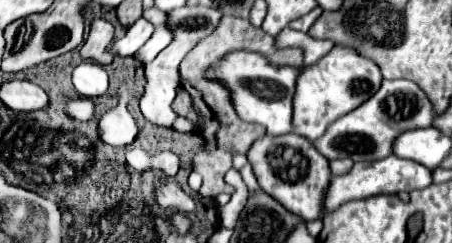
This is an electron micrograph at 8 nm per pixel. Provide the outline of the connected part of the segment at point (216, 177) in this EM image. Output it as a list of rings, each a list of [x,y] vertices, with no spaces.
[[[223,17],[217,31],[213,31],[213,35],[205,37],[181,63],[181,85],[191,93],[193,97],[193,105],[195,111],[199,115],[199,119],[193,123],[185,117],[177,117],[173,123],[173,129],[179,133],[195,133],[199,137],[203,137],[205,141],[205,149],[201,153],[197,153],[197,157],[193,159],[193,171],[203,175],[203,183],[201,186],[201,195],[203,197],[217,197],[219,193],[227,193],[232,195],[233,187],[225,183],[225,173],[233,167],[233,153],[247,153],[247,149],[251,147],[251,143],[255,139],[259,139],[265,129],[261,125],[255,123],[247,123],[243,119],[237,117],[237,113],[233,111],[229,93],[225,91],[225,87],[219,87],[219,83],[213,83],[209,79],[203,77],[203,71],[217,63],[225,53],[233,51],[233,49],[249,49],[249,51],[257,51],[263,53],[267,59],[273,59],[275,63],[289,63],[289,65],[303,65],[303,51],[301,49],[283,49],[277,51],[275,49],[275,39],[271,35],[267,35],[263,29],[255,29],[247,19],[241,17]]]

